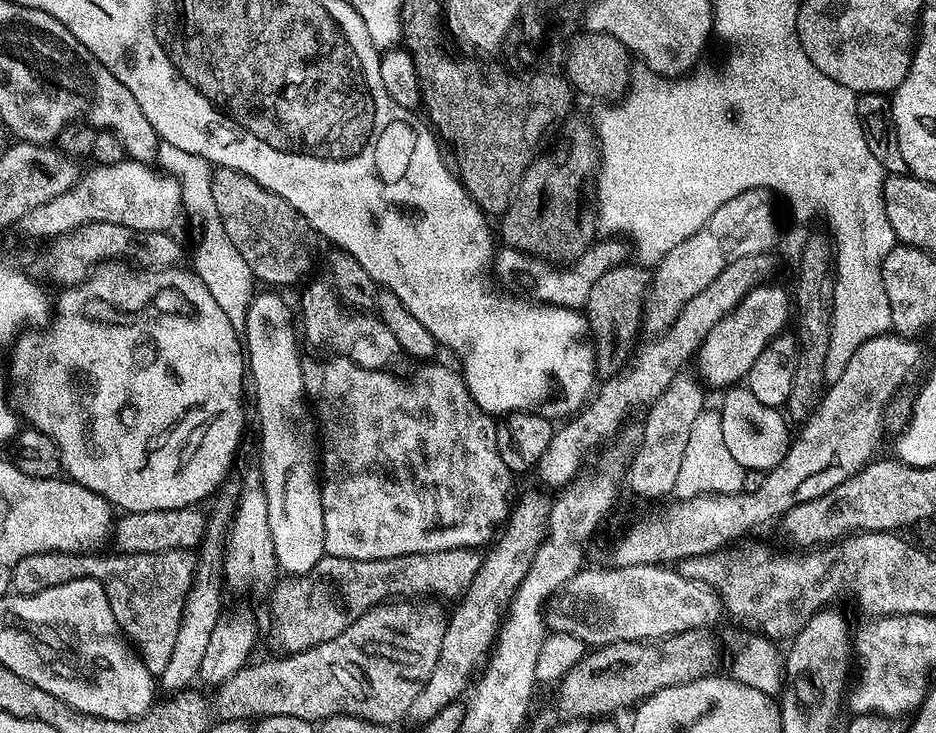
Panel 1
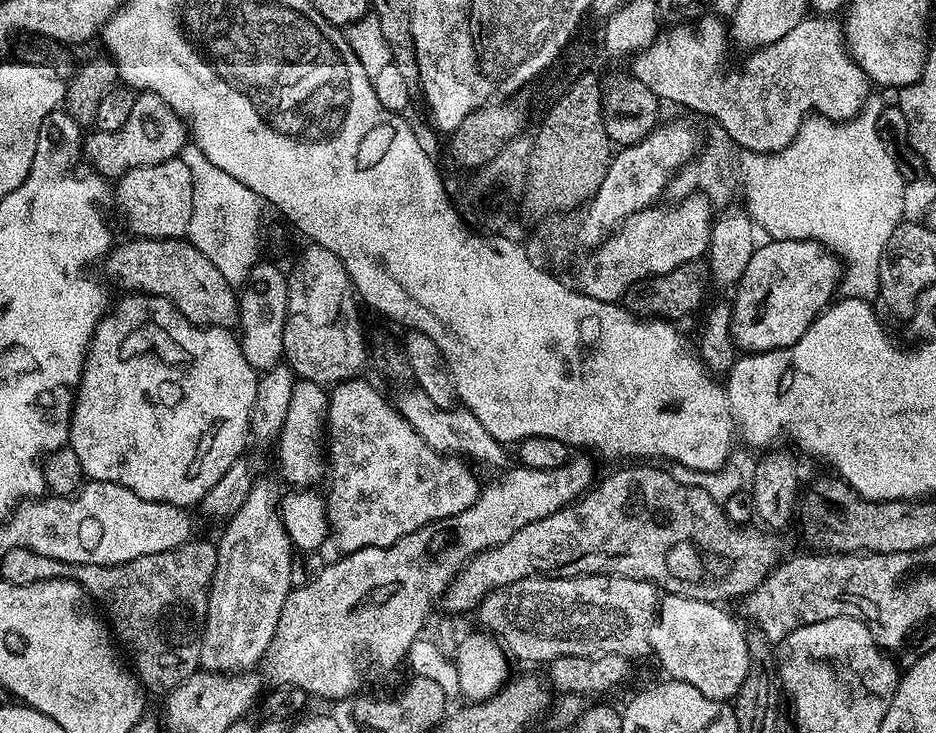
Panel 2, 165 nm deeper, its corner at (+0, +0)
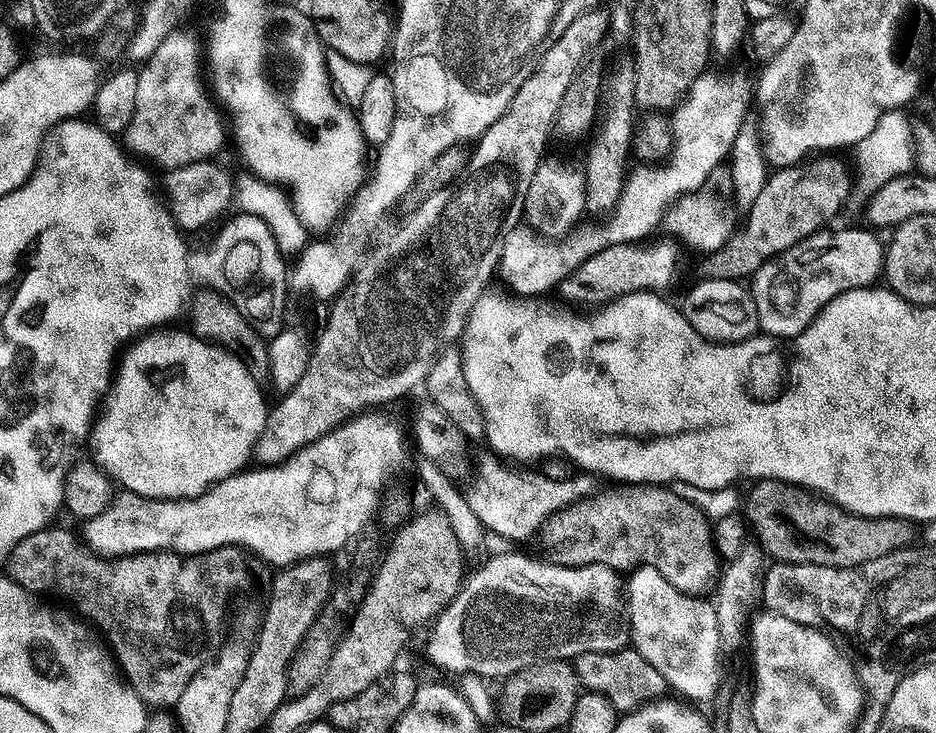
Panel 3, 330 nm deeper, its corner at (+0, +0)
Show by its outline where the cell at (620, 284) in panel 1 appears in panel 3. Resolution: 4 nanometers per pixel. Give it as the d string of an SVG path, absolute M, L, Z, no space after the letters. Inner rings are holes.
M816 154L801 160L799 164L789 164L786 168L775 169L762 186L762 190L758 190L758 198L754 198L754 202L747 205L748 217L745 220L743 217L742 223L731 238L718 251L707 255L707 275L714 280L743 281L752 277L763 264L774 259L779 252L784 252L790 246L802 242L807 236L813 236L825 226L831 225L831 220L839 214L840 207L847 202L848 195L852 192L852 176L848 173L847 166L836 156L839 155Z

